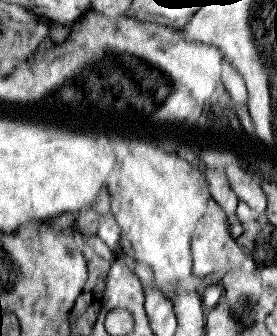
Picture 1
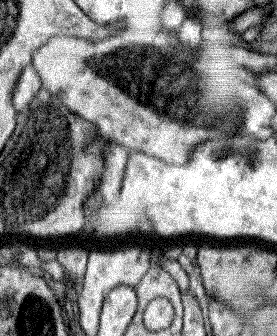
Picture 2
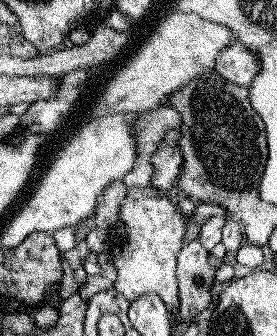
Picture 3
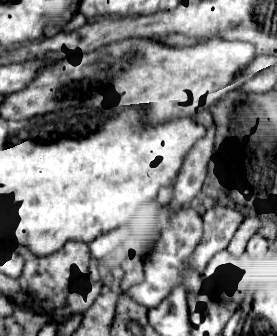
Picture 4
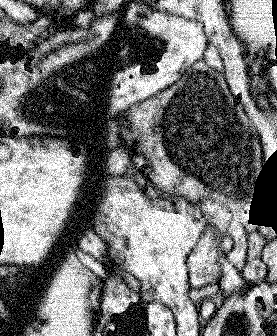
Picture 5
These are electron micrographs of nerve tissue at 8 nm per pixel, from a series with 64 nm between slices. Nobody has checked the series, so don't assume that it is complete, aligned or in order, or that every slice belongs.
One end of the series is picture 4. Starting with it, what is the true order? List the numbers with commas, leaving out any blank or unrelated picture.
4, 3, 2, 5, 1

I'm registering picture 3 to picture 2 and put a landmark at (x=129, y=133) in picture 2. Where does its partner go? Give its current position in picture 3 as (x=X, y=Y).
(x=118, y=102)

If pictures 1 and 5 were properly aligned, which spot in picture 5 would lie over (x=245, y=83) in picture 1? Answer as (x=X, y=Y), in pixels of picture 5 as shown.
(x=220, y=52)

